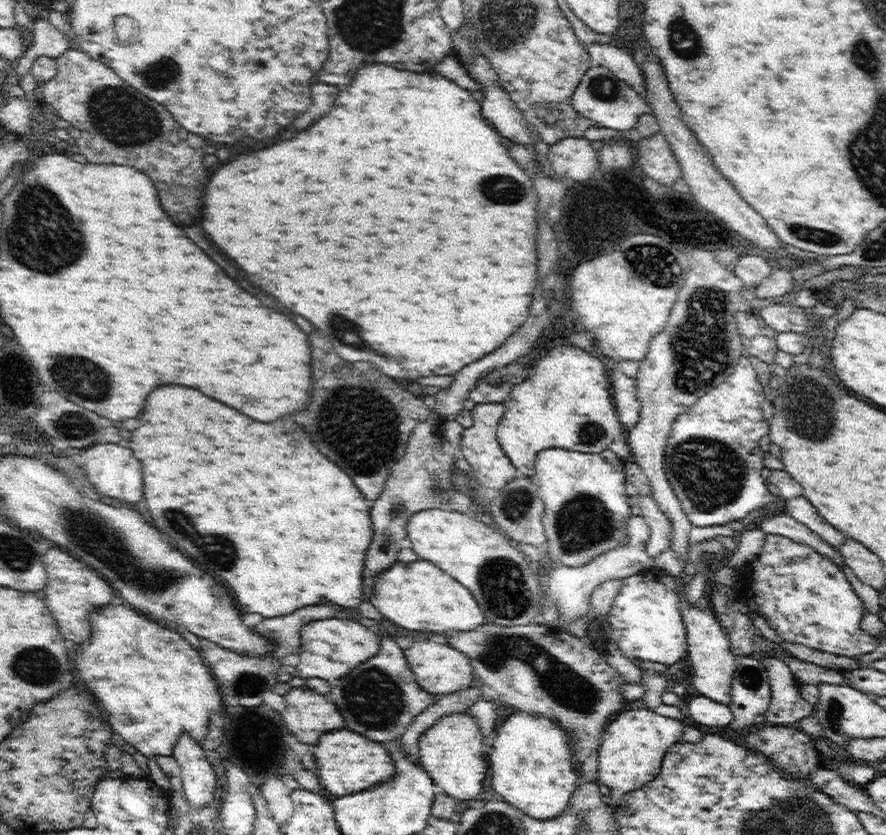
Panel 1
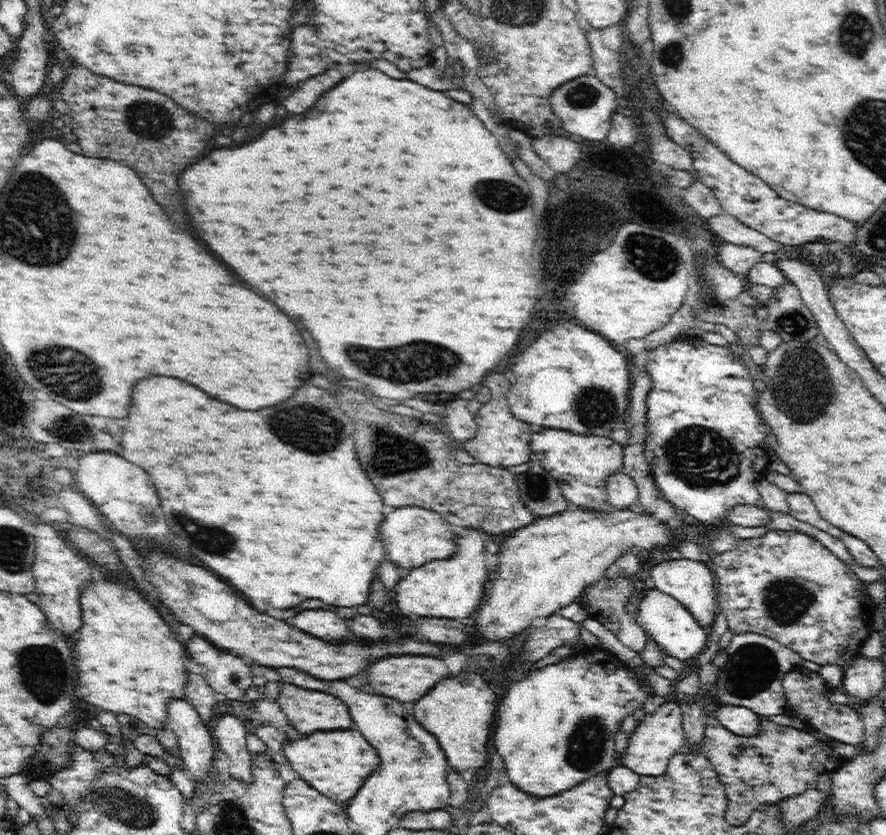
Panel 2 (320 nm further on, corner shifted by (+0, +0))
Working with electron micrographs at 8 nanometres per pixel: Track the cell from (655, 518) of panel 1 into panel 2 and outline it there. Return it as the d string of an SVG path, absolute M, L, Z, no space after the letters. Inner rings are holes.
M623 470L607 476L605 494L610 509L628 509L638 501L638 487Z

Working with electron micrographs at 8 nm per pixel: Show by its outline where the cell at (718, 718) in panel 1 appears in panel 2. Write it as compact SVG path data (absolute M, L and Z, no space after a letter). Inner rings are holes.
M718 704L716 718L734 734L756 736L760 728L761 717L744 706Z

